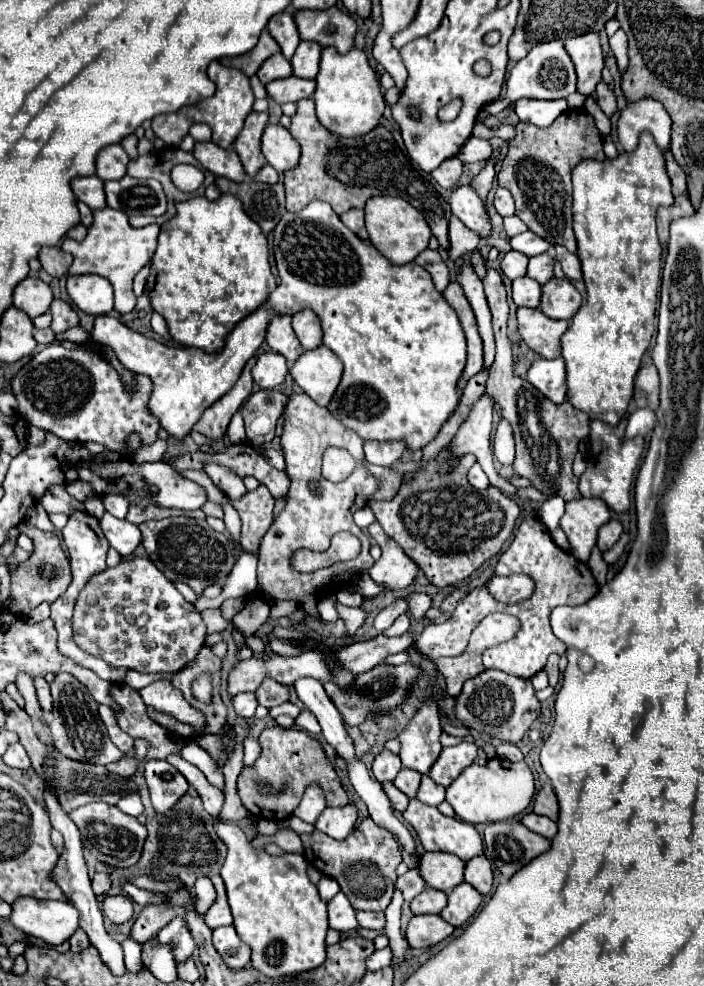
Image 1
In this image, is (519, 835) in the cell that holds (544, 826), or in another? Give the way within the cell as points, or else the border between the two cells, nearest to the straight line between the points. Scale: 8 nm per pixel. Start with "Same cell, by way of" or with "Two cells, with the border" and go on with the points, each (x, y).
Two cells, with the border (519, 818), (529, 830), (551, 841)

